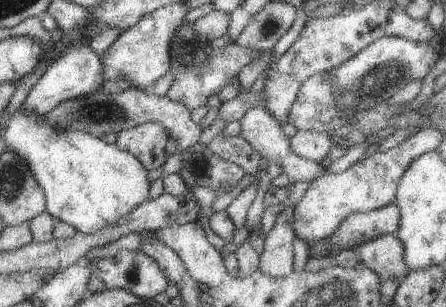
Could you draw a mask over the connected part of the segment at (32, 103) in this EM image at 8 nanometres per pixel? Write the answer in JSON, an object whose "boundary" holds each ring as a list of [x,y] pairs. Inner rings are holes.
{"boundary":[[[65,46],[61,54],[47,67],[46,72],[32,89],[21,105],[24,112],[33,112],[37,116],[44,116],[67,99],[82,97],[89,91],[101,87],[103,79],[103,65],[100,56],[90,49],[90,46]]]}

